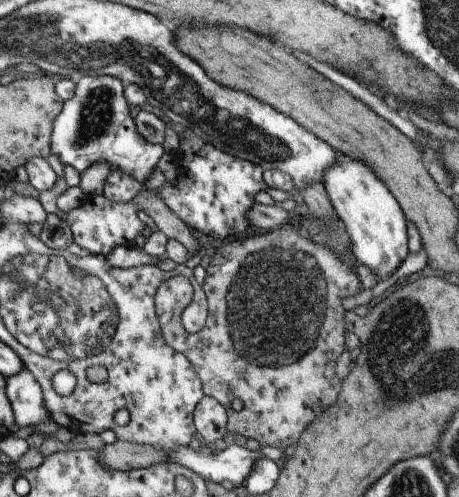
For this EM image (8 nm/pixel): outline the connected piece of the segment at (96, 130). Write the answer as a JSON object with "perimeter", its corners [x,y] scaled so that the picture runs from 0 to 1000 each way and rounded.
{"perimeter":[[[181,151],[170,167],[163,167],[163,189],[137,205],[135,223],[115,243],[109,310],[122,312],[142,334],[166,338],[170,348],[187,344],[209,326],[231,326],[244,334],[244,344],[257,340],[316,372],[318,364],[327,360],[327,352],[344,342],[344,324],[357,308],[353,294],[329,290],[305,272],[283,229],[283,211],[272,197],[270,169],[261,159],[244,153]]]}

